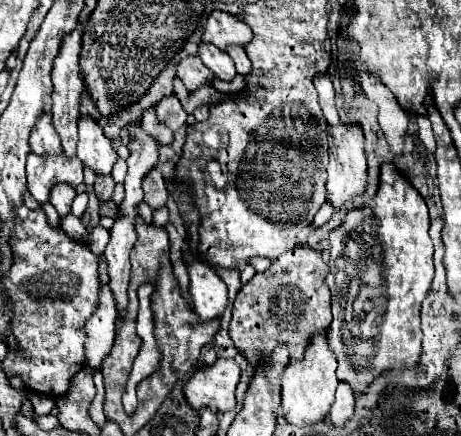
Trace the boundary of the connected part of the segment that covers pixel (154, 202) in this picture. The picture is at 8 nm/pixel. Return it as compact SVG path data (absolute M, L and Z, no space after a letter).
M158 168L150 170L150 174L146 174L146 178L142 180L142 190L144 190L144 200L152 206L152 208L162 208L166 206L166 198L168 198L168 190L164 186L164 178L160 174Z

